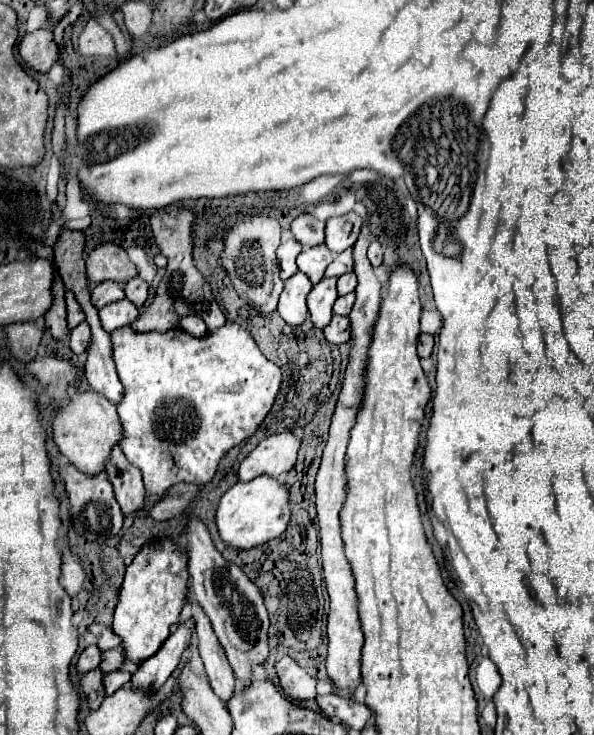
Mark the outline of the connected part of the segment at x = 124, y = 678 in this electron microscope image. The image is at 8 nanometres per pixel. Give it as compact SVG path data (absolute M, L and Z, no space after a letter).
M116 670L116 672L106 674L106 676L104 676L106 694L110 696L110 694L114 694L118 688L122 688L122 686L130 680L130 676L128 676L128 674L130 674L130 672L126 672L126 670Z

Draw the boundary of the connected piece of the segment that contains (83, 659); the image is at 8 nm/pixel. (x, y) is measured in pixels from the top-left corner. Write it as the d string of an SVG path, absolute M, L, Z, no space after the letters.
M88 646L80 658L78 658L78 670L84 674L84 672L90 672L94 668L100 666L100 660L102 660L102 650L98 646Z

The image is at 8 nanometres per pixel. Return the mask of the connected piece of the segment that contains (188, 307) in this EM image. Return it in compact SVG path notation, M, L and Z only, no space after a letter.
M180 208L174 216L168 214L166 210L154 212L150 216L152 222L152 232L156 238L156 244L160 248L160 252L168 258L168 268L166 274L156 290L156 298L152 302L152 306L132 324L134 332L166 332L170 328L176 328L180 314L192 314L198 316L206 322L208 330L216 330L220 326L224 326L226 318L210 290L210 284L204 280L204 276L200 274L200 270L194 266L194 258L192 258L192 226L194 226L194 212L188 208Z

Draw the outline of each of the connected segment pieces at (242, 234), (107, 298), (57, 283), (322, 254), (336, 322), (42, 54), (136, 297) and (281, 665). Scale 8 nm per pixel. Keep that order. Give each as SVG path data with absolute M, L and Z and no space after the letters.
M242 216L224 238L224 252L220 262L228 272L238 296L258 312L274 312L284 282L278 276L276 248L280 246L280 224L266 216Z
M110 280L106 282L100 282L94 290L92 290L92 304L100 310L104 308L106 304L112 304L112 302L118 302L124 298L124 290L120 284L114 284Z
M60 276L54 280L52 292L54 292L54 304L44 314L44 320L46 320L46 328L50 330L52 338L62 340L68 332L68 324L66 324L66 304L64 304L64 284Z
M326 244L314 246L314 248L306 248L300 252L296 264L300 268L300 272L304 272L312 284L318 284L324 276L326 266L334 260L334 252L330 252L326 248Z
M332 316L332 322L324 328L324 336L332 344L344 344L350 340L350 318L348 316Z
M34 30L20 42L20 56L36 72L48 72L60 56L52 30Z
M132 278L132 282L128 282L124 290L126 290L126 298L134 306L138 306L138 308L144 306L144 302L148 298L148 284L142 278Z
M290 656L276 662L276 674L284 694L292 700L312 700L316 698L316 678L302 670Z

